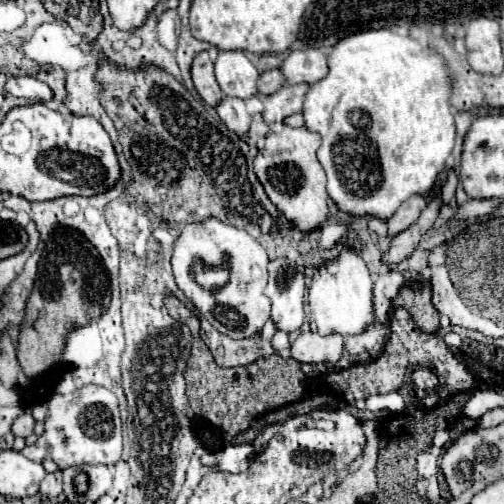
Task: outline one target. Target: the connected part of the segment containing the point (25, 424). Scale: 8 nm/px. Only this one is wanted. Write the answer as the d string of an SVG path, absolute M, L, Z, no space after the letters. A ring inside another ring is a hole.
M25 411L23 415L19 415L19 417L15 419L11 431L13 431L15 437L27 439L27 437L33 433L33 427L35 427L35 419L33 419L33 415L31 415L29 411Z

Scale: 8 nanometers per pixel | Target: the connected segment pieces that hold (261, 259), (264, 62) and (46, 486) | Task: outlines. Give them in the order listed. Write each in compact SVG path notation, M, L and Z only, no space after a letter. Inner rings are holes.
M217 217L189 223L183 227L181 235L175 241L171 265L173 265L177 287L189 299L193 309L203 319L207 319L219 333L231 339L253 337L255 333L261 331L261 327L269 319L271 301L263 293L269 279L269 273L267 273L269 257L263 245L257 239L253 239L245 229L223 223ZM193 261L201 261L211 267L221 267L223 263L229 263L229 281L217 289L201 287L199 283L195 283L191 273Z
M265 53L265 55L261 55L259 59L257 59L257 69L259 69L259 73L263 73L263 71L267 71L267 69L277 69L279 65L281 65L281 57L279 55L269 55L269 53Z
M61 469L55 473L47 473L45 479L41 481L41 495L43 497L57 497L63 489L63 479L61 479Z

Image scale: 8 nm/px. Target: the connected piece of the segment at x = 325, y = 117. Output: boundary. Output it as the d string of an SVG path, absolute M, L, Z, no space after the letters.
M381 27L381 29L367 29L367 31L357 31L351 33L343 39L339 39L333 47L329 47L327 53L327 65L329 71L327 75L309 85L309 91L305 93L305 101L303 101L303 117L305 117L305 127L311 131L317 131L321 135L321 147L317 151L319 163L323 165L325 173L327 173L327 193L329 197L337 203L339 209L343 209L349 215L375 215L381 219L389 219L399 205L409 199L413 193L429 193L437 175L443 171L447 157L453 151L455 145L455 121L451 115L451 91L453 91L453 81L455 75L451 73L451 69L447 67L445 59L433 49L433 47L423 47L417 39L413 39L411 35L399 35L397 31L393 31L391 27Z

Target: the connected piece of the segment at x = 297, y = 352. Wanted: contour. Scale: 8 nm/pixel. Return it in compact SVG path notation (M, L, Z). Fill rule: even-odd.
M305 331L291 345L291 355L299 363L337 363L343 351L345 337L339 333L321 335L317 331Z

